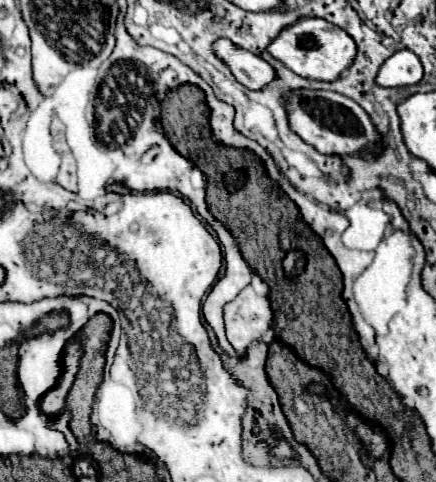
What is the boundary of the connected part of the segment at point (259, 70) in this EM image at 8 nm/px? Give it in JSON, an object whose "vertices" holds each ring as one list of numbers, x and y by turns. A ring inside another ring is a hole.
{"vertices":[[217,40,215,42,217,56,231,68,233,76,245,84,249,90,261,90,271,80,277,78,277,72,271,64,261,60,259,56,237,48,229,40]]}

